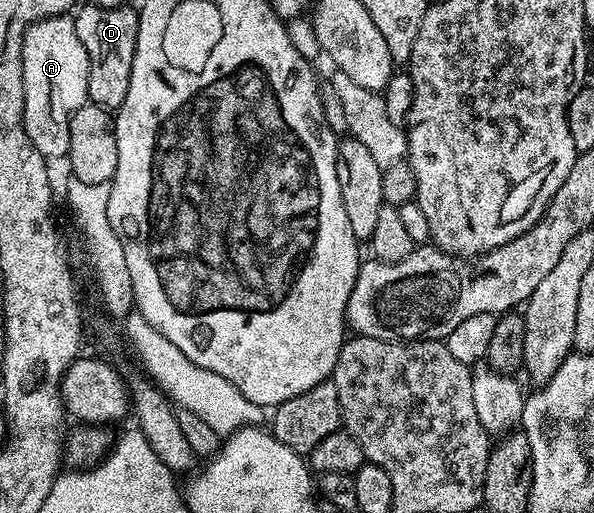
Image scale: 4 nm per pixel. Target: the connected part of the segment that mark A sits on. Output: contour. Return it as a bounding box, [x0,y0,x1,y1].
[22,16,88,159]

